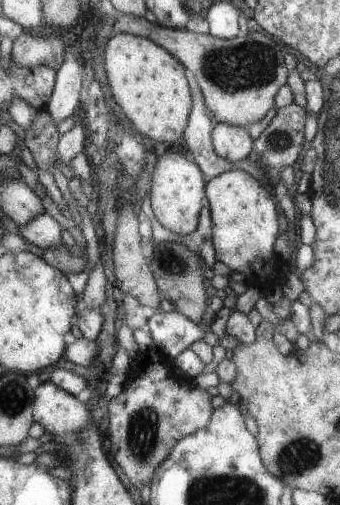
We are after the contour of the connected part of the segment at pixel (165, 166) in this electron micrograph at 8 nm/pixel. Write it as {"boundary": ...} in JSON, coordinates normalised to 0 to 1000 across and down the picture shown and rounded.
{"boundary":[[[500,297],[462,315],[438,378],[453,426],[482,451],[532,465],[553,465],[576,457],[582,448],[582,424],[594,412],[600,372],[609,366],[594,356],[591,333],[576,321],[553,321],[535,303]]]}

